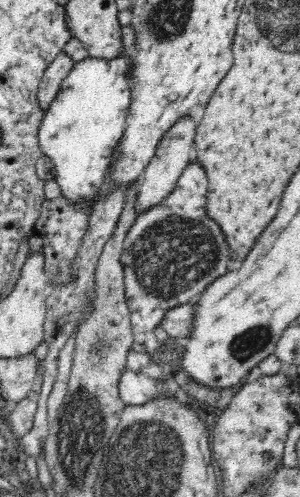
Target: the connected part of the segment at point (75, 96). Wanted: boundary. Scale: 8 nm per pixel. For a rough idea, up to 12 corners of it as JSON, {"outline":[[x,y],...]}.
{"outline":[[126,58],[75,63],[38,139],[90,203],[122,139]]}

